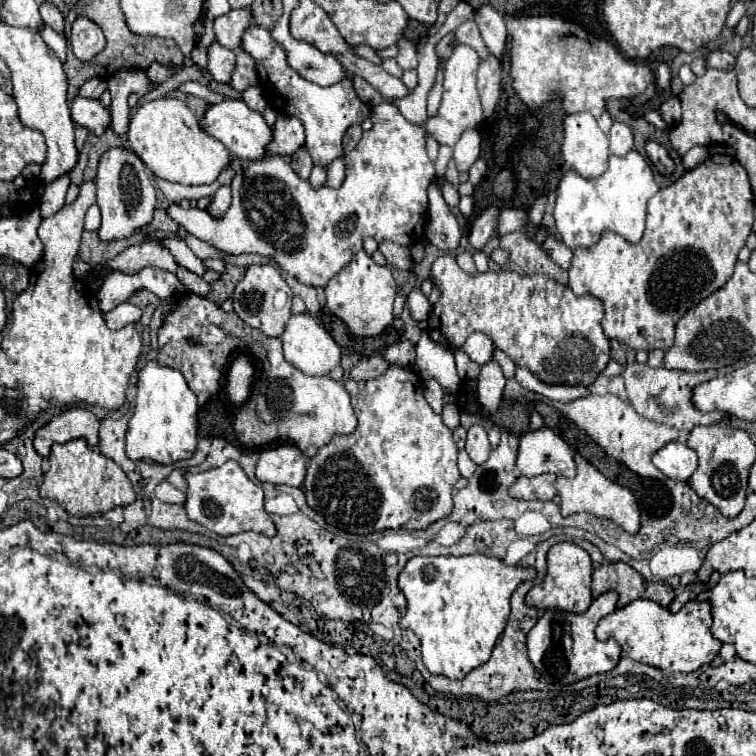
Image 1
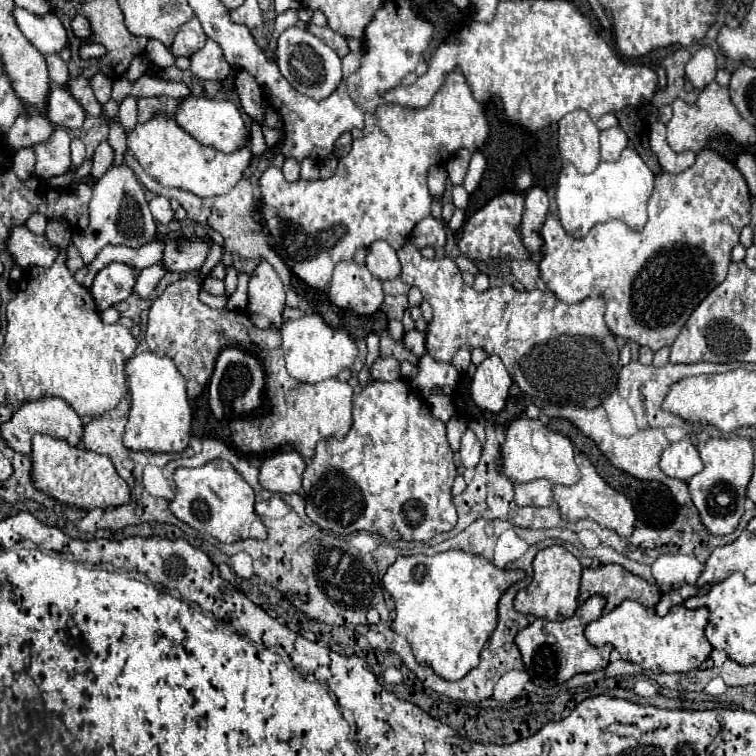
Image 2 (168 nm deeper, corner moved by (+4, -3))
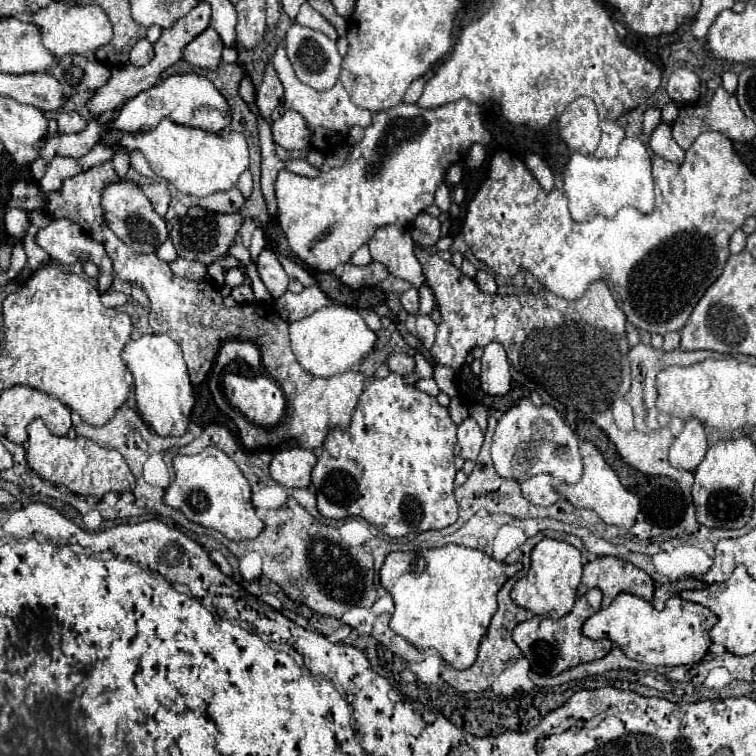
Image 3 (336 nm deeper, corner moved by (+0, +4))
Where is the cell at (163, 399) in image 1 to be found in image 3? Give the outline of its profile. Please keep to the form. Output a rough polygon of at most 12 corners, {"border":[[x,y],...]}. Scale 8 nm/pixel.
{"border":[[149,305],[127,313],[145,334],[121,357],[139,415],[161,437],[183,435],[195,406],[179,345],[155,335]]}

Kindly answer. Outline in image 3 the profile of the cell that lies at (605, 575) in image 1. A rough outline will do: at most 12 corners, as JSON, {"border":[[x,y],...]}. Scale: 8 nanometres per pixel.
{"border":[[617,557],[583,565],[579,595],[601,589],[603,607],[615,595],[653,599],[653,581]]}

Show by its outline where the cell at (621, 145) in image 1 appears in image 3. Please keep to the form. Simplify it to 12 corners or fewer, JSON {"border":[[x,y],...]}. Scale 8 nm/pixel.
{"border":[[601,121],[601,143],[593,155],[611,159],[625,137],[613,121]]}

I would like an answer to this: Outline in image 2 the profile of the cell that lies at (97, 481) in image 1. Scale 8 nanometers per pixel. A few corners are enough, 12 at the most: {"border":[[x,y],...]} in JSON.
{"border":[[35,434],[35,488],[81,510],[131,500],[107,456]]}

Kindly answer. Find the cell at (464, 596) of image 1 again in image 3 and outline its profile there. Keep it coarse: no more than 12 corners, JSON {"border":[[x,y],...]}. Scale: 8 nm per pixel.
{"border":[[445,545],[379,571],[389,627],[455,669],[477,659],[521,563]]}

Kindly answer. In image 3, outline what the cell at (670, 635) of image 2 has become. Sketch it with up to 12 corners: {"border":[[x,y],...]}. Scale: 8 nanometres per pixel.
{"border":[[617,595],[583,623],[649,665],[699,663],[715,613]]}

